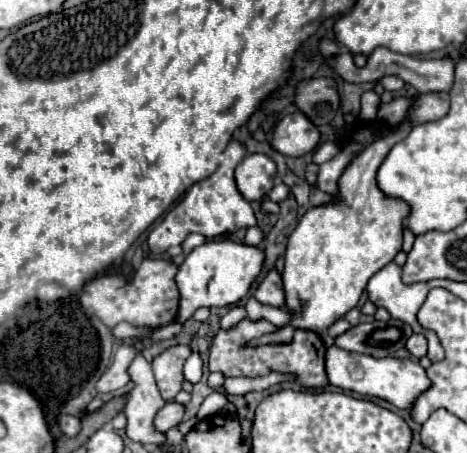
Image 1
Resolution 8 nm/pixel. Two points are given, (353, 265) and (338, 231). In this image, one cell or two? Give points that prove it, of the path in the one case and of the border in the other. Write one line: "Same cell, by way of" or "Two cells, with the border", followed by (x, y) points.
Same cell, by way of (339, 251)

